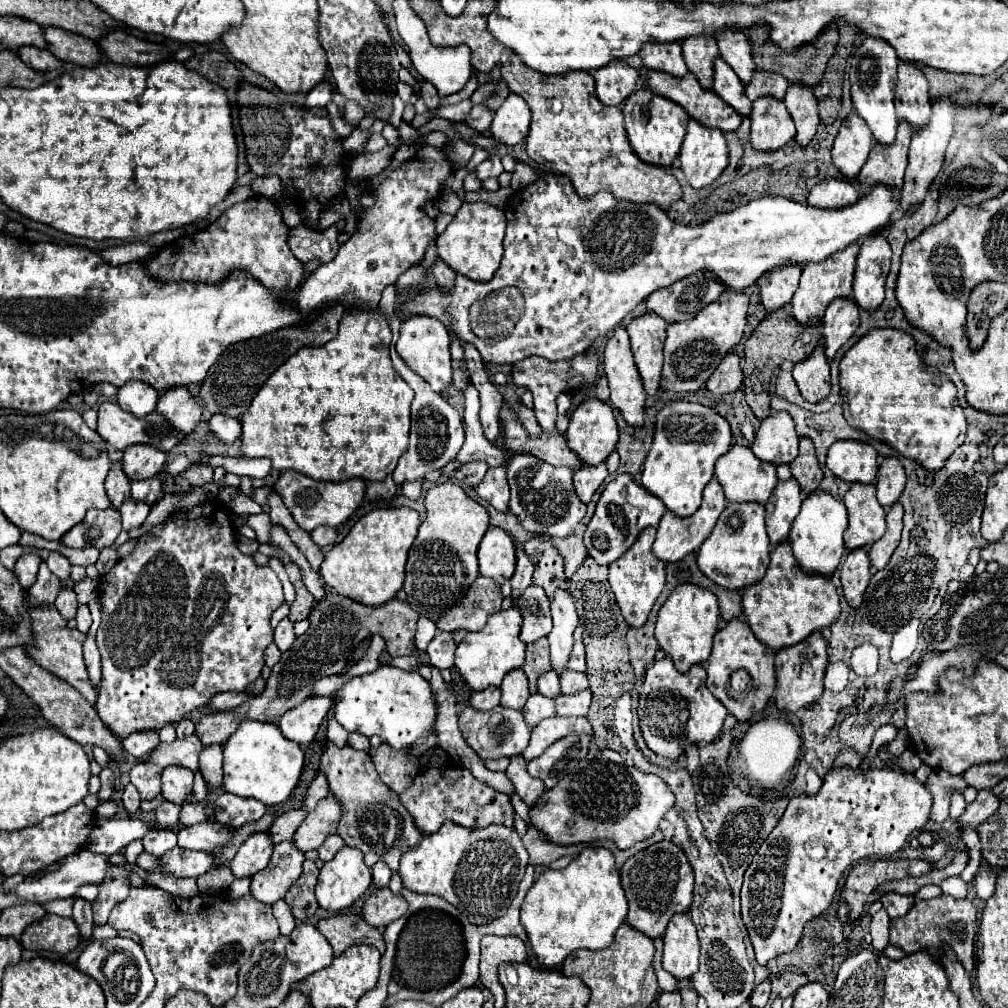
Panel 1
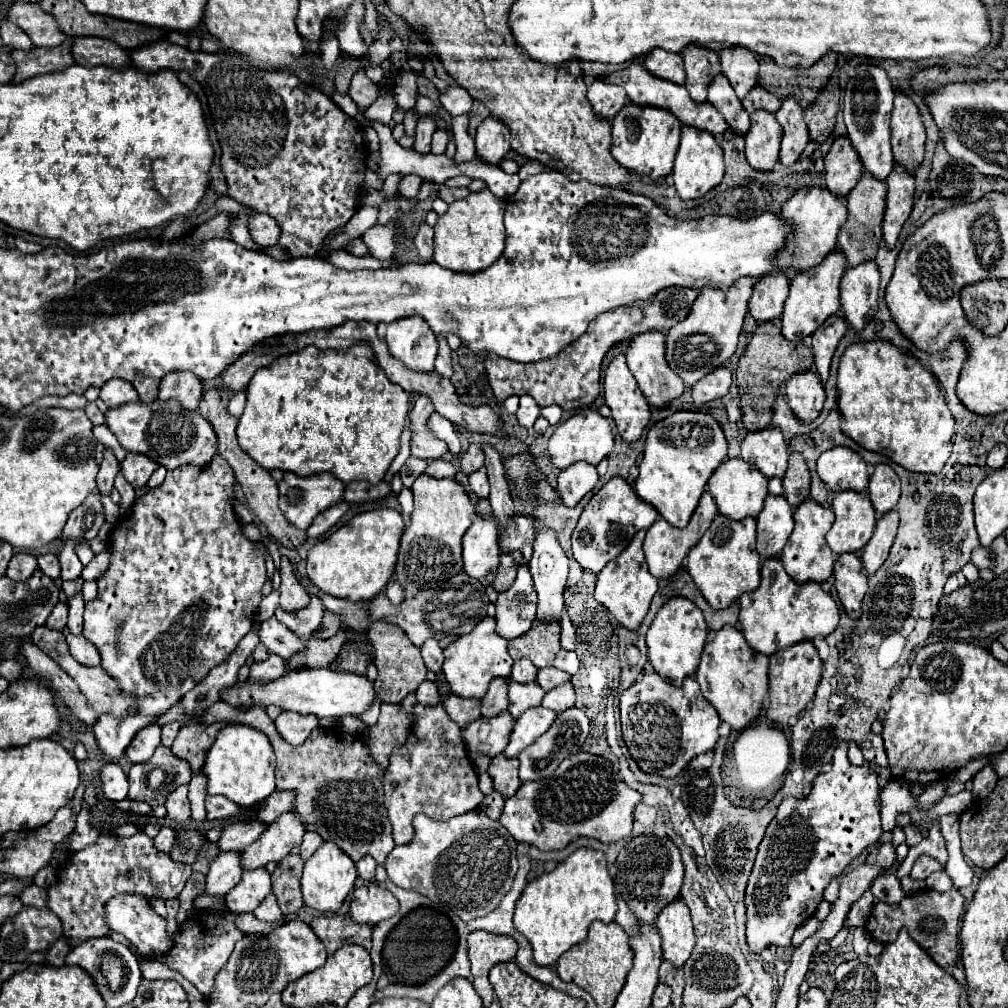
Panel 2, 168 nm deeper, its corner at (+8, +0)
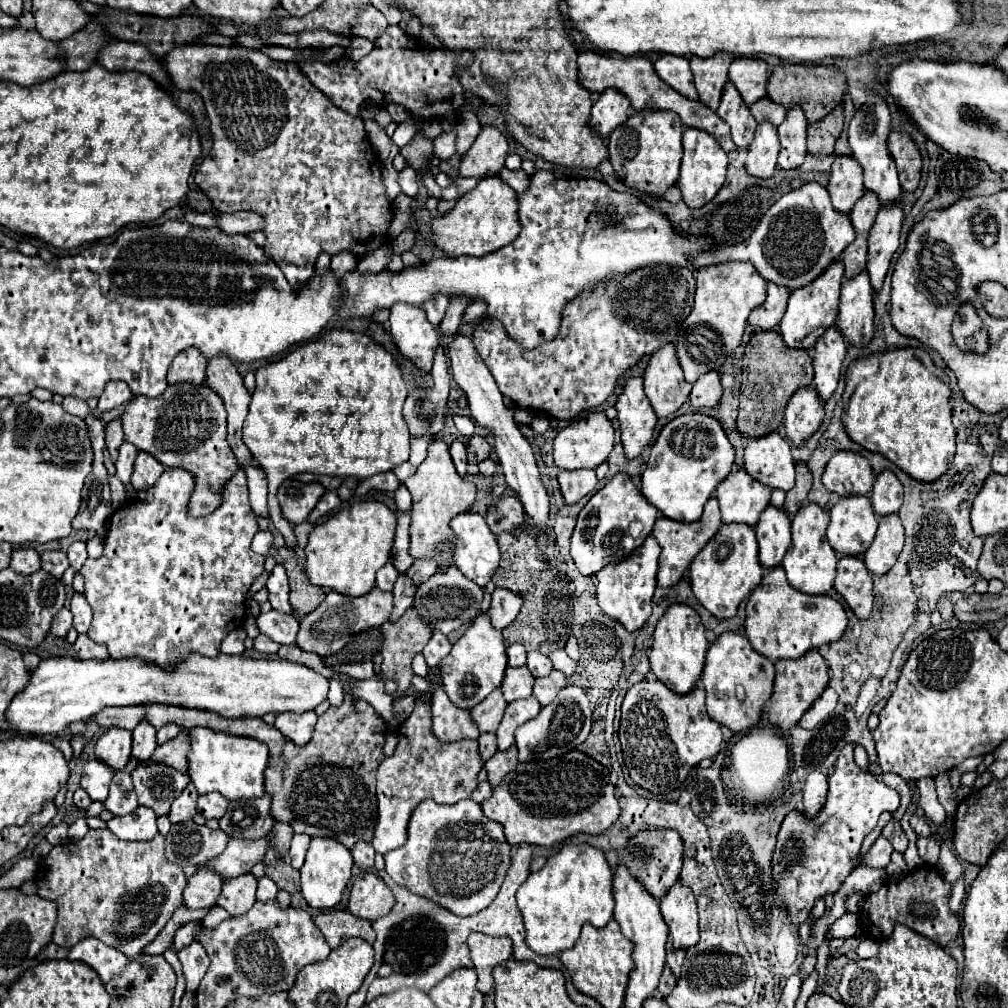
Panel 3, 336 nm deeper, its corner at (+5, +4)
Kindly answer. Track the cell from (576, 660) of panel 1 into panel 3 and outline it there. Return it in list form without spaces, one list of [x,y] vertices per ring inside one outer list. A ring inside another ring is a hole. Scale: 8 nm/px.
[[[563,649],[553,651],[553,655],[549,655],[549,659],[553,661],[553,667],[557,671],[563,671],[567,677],[571,677],[575,673],[575,669],[577,669],[577,661],[573,661]]]

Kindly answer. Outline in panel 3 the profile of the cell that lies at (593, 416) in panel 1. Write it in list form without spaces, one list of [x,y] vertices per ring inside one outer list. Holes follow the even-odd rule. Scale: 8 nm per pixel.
[[[591,413],[585,419],[577,419],[569,423],[565,429],[561,429],[553,441],[553,459],[559,469],[581,469],[589,467],[595,469],[603,461],[607,461],[611,449],[613,449],[613,435],[615,429],[611,421],[605,417],[605,413]]]

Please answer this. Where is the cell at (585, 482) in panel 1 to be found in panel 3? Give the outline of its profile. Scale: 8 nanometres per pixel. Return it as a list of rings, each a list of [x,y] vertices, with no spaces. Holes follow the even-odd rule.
[[[577,469],[577,471],[559,471],[557,475],[561,493],[565,503],[577,503],[587,493],[591,493],[597,485],[597,475],[593,469]]]

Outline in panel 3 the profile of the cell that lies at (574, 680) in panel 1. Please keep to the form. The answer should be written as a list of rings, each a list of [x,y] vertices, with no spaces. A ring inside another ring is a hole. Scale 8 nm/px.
[[[531,651],[527,655],[527,669],[533,673],[533,677],[541,679],[541,677],[547,677],[553,671],[553,663],[545,655],[541,655],[537,651]]]

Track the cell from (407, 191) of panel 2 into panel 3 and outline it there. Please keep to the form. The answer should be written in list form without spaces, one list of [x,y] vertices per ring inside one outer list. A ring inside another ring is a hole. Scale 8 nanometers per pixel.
[[[405,167],[401,173],[399,173],[399,185],[401,185],[401,191],[409,197],[415,197],[417,195],[417,183],[415,183],[415,169],[413,167]]]

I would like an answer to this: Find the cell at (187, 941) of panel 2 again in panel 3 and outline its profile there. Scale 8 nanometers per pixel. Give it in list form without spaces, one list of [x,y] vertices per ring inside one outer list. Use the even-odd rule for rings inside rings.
[[[193,941],[191,945],[183,947],[177,953],[177,957],[183,965],[183,973],[185,973],[185,979],[187,979],[187,991],[197,991],[203,975],[209,969],[209,963],[211,963],[205,947],[199,941]]]

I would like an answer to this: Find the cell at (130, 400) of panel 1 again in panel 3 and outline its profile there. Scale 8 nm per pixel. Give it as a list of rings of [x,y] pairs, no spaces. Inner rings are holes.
[[[111,381],[111,383],[105,387],[103,395],[99,397],[99,407],[97,407],[97,409],[99,409],[99,411],[109,411],[109,409],[113,409],[113,407],[119,407],[119,405],[127,403],[131,397],[133,397],[133,393],[131,393],[131,389],[129,389],[127,383]]]

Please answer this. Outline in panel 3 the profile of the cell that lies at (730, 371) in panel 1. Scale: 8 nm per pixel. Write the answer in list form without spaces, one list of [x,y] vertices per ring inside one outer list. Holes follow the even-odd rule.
[[[709,371],[695,381],[693,391],[689,395],[689,401],[697,409],[699,407],[715,407],[721,399],[721,393],[723,393],[723,387],[721,387],[721,381],[719,381],[719,373]]]

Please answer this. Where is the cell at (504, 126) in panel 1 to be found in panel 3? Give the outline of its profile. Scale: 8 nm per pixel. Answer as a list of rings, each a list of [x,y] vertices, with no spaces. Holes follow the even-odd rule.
[[[483,127],[471,149],[463,155],[455,185],[465,195],[481,179],[497,175],[509,155],[509,141],[497,127]]]

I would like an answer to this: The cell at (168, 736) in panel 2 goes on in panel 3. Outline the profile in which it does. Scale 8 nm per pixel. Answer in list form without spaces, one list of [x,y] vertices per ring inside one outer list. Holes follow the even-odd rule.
[[[167,723],[167,725],[163,725],[163,727],[157,731],[157,743],[159,743],[159,745],[163,745],[165,741],[173,739],[179,731],[181,731],[181,727],[177,727],[175,723]]]

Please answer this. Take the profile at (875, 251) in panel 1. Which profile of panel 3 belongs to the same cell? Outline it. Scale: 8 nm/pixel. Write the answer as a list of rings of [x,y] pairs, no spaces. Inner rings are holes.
[[[863,271],[855,279],[845,279],[835,325],[849,343],[867,345],[873,337],[873,319],[873,287],[869,283],[869,273]]]

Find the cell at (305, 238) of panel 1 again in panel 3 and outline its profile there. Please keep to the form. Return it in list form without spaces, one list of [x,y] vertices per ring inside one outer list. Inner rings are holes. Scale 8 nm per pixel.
[[[237,211],[237,213],[221,213],[221,219],[217,223],[225,233],[241,233],[249,235],[253,231],[265,229],[265,219],[255,211]]]

